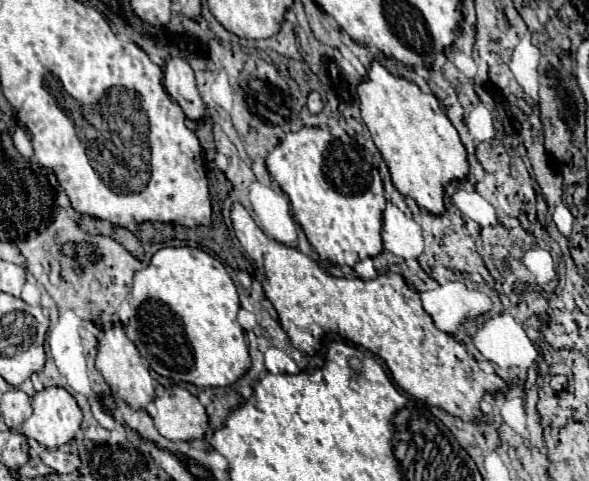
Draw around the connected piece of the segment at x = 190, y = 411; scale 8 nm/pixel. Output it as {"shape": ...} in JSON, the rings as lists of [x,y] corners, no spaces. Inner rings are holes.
{"shape":[[[184,387],[164,389],[152,403],[152,419],[160,435],[170,441],[202,439],[208,431],[208,415],[198,397]]]}

